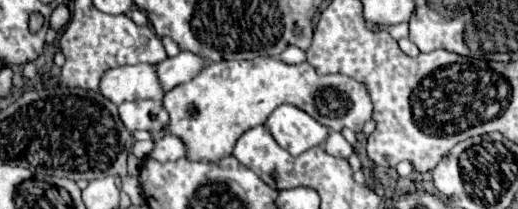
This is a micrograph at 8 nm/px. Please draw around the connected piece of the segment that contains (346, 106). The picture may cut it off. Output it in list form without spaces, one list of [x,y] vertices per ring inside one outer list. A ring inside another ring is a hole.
[[[272,57],[206,63],[206,67],[192,81],[180,83],[164,95],[164,109],[170,115],[168,129],[186,143],[188,159],[192,161],[218,161],[232,155],[236,139],[250,127],[266,123],[268,115],[282,103],[300,107],[332,131],[342,131],[344,127],[362,131],[364,123],[372,117],[370,95],[356,79],[346,75],[320,77],[310,63],[288,65]],[[326,91],[338,91],[340,95],[334,97],[336,101],[324,101],[322,109],[320,97]]]

